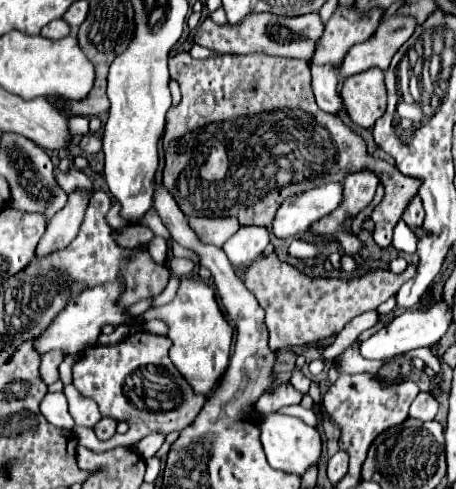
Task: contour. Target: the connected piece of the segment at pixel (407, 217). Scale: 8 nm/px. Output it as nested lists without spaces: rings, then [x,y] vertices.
[[[415,196],[415,200],[413,200],[413,202],[409,204],[409,208],[405,210],[403,220],[405,220],[405,224],[415,232],[415,228],[419,228],[419,226],[423,224],[423,216],[425,216],[423,206],[419,204],[419,196]]]

